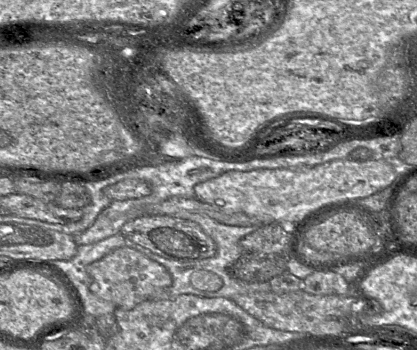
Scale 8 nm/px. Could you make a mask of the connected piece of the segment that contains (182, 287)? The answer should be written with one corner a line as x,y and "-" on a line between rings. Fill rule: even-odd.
179,212
174,215
169,215
173,217
179,217
182,219
188,219
193,222
196,222
201,226
201,228
214,240
214,242
217,245
217,252
214,256
205,258
199,261
176,261
176,260
170,260
164,257
161,257
150,250
148,250
145,247
142,247
138,244
135,244
133,242
128,241
128,246
124,247
132,247
135,250
141,252
145,256
147,256
149,259
161,264
164,266
169,273
171,274
172,277
172,284
171,286
167,287
166,289
163,290
157,290
150,299
153,300
169,300
169,299
174,299
180,295
183,294
193,294
199,297
206,297
206,298
215,298
215,297
225,297
228,299
233,299
233,297
238,297
243,294
248,294
248,293
258,293
258,292
270,292
271,291
271,286
269,281
265,282
245,282
240,279
237,279
236,277
230,275
230,267
241,257
241,247
240,247
240,240
254,232
256,229
258,229
261,226
232,226
232,225
227,225
224,223
221,223
213,218
210,218
206,215
202,214
193,214
190,212

